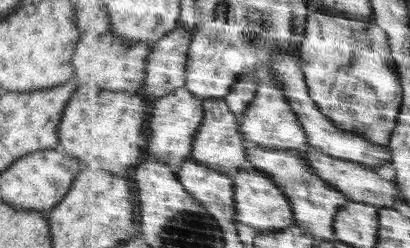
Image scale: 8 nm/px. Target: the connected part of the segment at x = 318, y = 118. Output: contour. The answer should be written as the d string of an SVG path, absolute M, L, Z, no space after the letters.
M293 49L290 53L283 53L280 59L275 59L270 64L269 71L277 78L280 78L282 84L285 84L282 86L282 90L284 90L293 110L301 119L301 125L305 127L305 131L309 132L309 143L312 147L316 147L333 157L358 162L371 168L392 164L394 159L391 146L373 143L361 135L343 131L340 127L337 127L337 124L328 115L321 112L320 106L310 94L304 66L302 65L301 50Z

